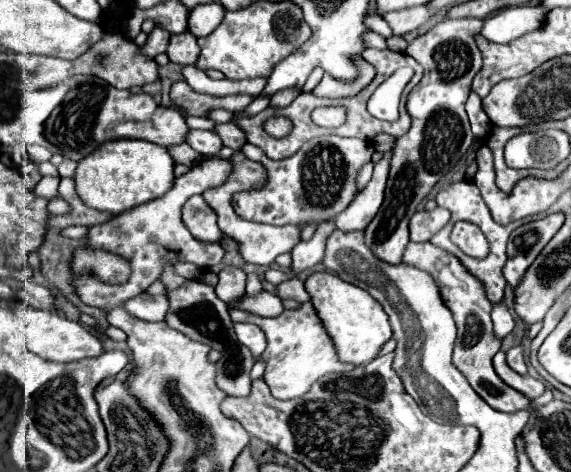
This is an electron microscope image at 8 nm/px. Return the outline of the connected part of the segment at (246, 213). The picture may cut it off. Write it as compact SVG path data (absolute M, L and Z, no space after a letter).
M320 136L312 138L302 150L284 160L272 160L258 146L244 144L246 158L260 162L266 168L266 182L260 188L248 192L236 192L232 196L234 210L244 220L274 224L274 226L304 226L308 222L320 224L334 220L356 196L358 172L370 162L374 146L358 138Z

